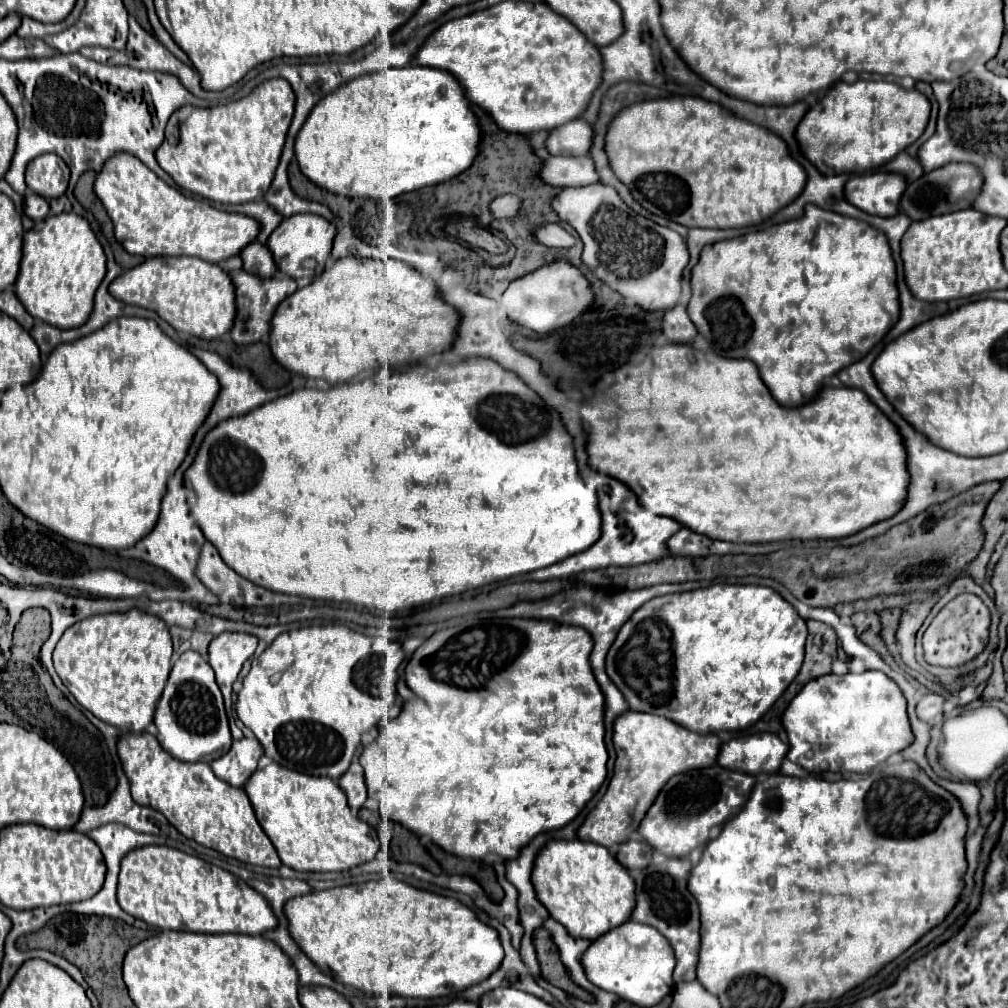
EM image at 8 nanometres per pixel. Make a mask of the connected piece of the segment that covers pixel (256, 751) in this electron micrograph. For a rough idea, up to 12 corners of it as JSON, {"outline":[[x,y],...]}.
{"outline":[[255,737],[233,741],[211,769],[229,785],[243,787],[263,755]]}

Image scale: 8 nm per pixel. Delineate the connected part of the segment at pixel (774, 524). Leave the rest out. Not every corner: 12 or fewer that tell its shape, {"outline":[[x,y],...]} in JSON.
{"outline":[[685,343],[603,373],[587,463],[711,539],[895,515],[897,427],[855,387],[781,407]]}

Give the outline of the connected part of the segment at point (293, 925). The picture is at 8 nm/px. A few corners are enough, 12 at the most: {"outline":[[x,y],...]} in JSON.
{"outline":[[393,877],[289,899],[337,983],[455,995],[503,961],[457,899]]}

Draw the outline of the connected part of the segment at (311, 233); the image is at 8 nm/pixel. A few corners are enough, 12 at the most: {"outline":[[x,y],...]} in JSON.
{"outline":[[311,213],[285,217],[267,239],[281,273],[313,279],[335,227]]}

